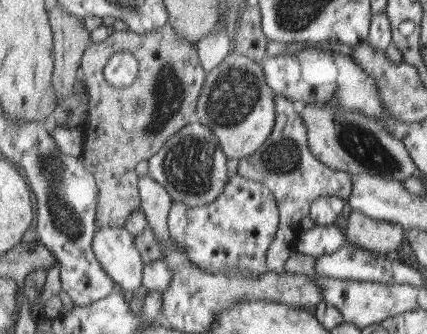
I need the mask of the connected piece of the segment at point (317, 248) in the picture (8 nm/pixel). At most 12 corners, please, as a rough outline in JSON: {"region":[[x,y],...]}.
{"region":[[336,225],[299,229],[294,249],[318,257],[347,243]]}

